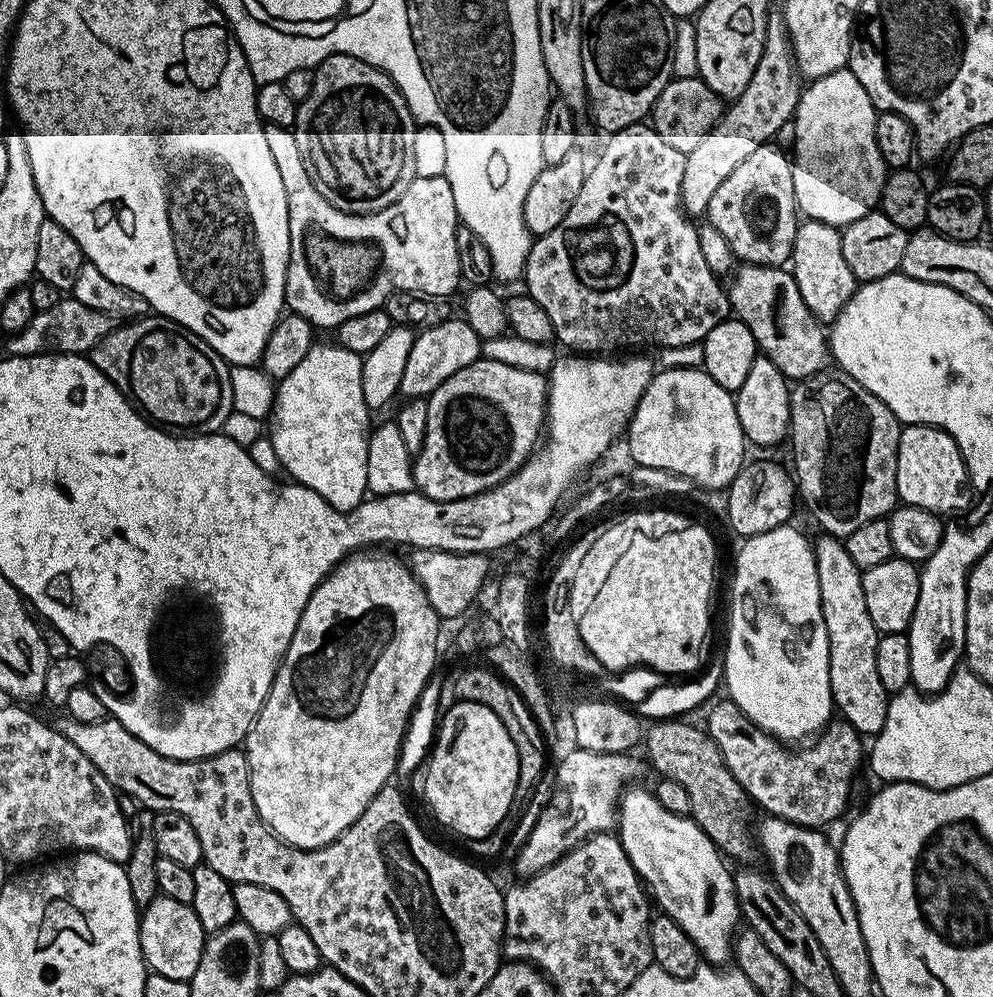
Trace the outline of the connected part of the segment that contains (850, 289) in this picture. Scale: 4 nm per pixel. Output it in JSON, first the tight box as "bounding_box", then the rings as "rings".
{"bounding_box":[790,218,858,322],"rings":[[[804,218],[797,223],[794,234],[790,271],[794,282],[798,282],[798,294],[802,294],[802,302],[806,302],[808,309],[821,322],[836,320],[858,287],[850,266],[846,266],[846,258],[842,258],[840,233],[837,225]]]}

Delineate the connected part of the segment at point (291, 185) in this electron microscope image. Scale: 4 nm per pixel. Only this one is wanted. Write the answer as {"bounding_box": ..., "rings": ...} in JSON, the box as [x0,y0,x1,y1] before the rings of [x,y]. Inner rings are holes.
{"bounding_box":[264,124,462,330],"rings":[[[264,124],[264,133],[266,134],[266,143],[270,145],[270,154],[274,154],[274,163],[278,165],[278,174],[282,174],[282,186],[286,186],[288,221],[290,222],[290,262],[288,263],[288,273],[286,274],[284,303],[289,313],[306,318],[317,329],[329,328],[329,330],[335,330],[339,328],[342,322],[346,322],[346,318],[354,318],[354,314],[366,314],[366,310],[383,308],[390,298],[390,294],[395,292],[421,292],[423,296],[448,298],[451,297],[450,294],[456,287],[461,287],[462,281],[458,270],[458,246],[456,245],[458,217],[454,206],[454,190],[450,190],[450,182],[447,176],[416,178],[410,182],[410,186],[406,186],[406,194],[402,194],[402,198],[398,198],[398,202],[365,216],[355,216],[330,206],[330,202],[326,202],[326,198],[322,198],[322,194],[318,194],[318,190],[312,184],[310,174],[306,174],[306,162],[302,162],[302,153],[298,150],[295,131],[282,126]]]}

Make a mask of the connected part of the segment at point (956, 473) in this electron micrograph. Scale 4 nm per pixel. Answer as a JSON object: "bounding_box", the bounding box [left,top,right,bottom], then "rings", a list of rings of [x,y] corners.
{"bounding_box":[896,424,966,514],"rings":[[[909,424],[901,427],[896,455],[896,494],[903,503],[912,504],[916,508],[925,508],[937,514],[952,511],[955,513],[965,507],[964,488],[966,492],[964,459],[950,433],[944,432],[941,428],[931,428],[929,424]]]}

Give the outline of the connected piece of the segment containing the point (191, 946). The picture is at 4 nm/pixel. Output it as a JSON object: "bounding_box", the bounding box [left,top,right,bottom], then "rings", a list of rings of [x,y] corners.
{"bounding_box":[140,895,205,981],"rings":[[[157,895],[142,908],[140,949],[145,965],[153,972],[166,974],[166,978],[191,981],[194,970],[198,970],[198,962],[202,962],[205,939],[202,922],[198,922],[198,914],[194,914],[190,904]]]}

